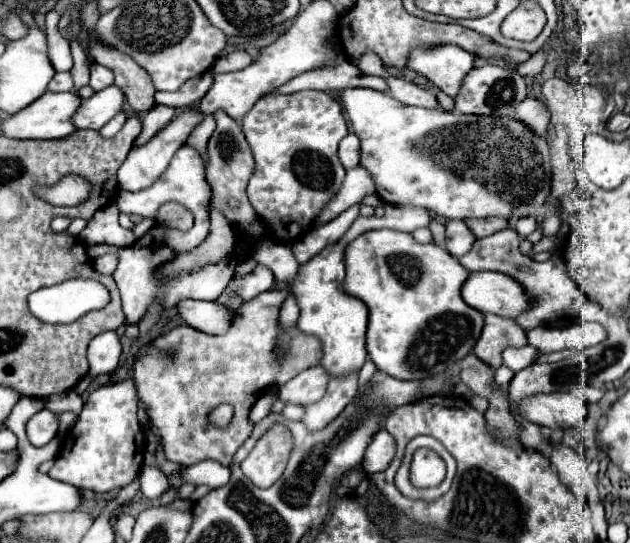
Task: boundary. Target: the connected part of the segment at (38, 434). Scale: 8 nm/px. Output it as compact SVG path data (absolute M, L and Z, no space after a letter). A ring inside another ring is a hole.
M42 409L28 421L26 431L28 431L28 439L34 447L44 447L48 441L54 439L54 435L58 431L58 415L48 409Z

